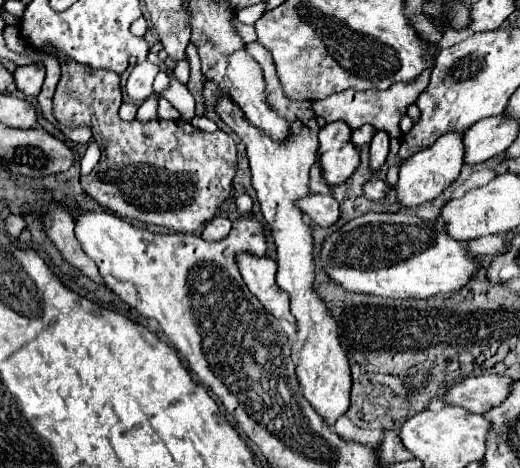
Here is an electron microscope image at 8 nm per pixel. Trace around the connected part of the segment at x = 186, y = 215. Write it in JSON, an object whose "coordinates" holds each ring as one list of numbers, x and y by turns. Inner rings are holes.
{"coordinates":[[59,58,59,62,61,78,53,96,53,114,57,122,65,124,67,128,87,126,101,150,99,164,93,168,91,174,81,178,83,192,99,202,99,206,109,208,123,218,135,218,147,224,165,226,175,232,197,232,205,222,209,222,231,194,231,182,237,170,237,148,233,138,223,130,207,134,181,120,139,122,134,119,123,122,119,118,121,86,115,72,89,72,87,66,63,58]]}

